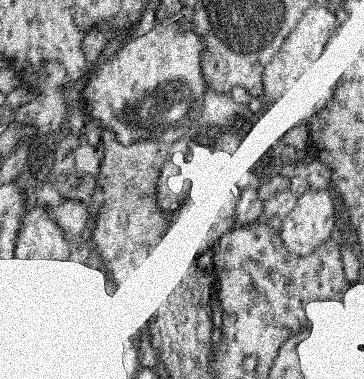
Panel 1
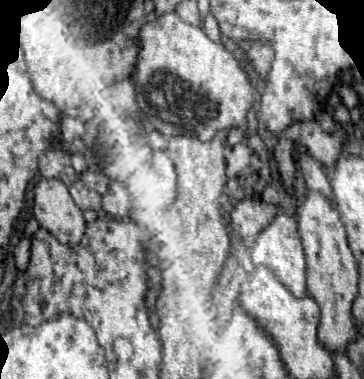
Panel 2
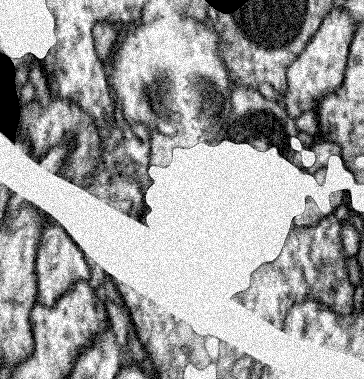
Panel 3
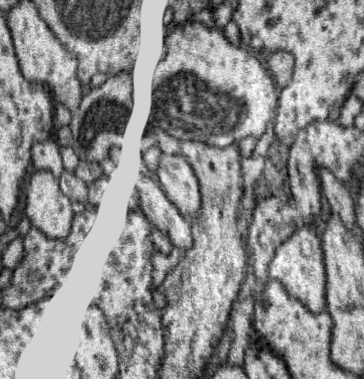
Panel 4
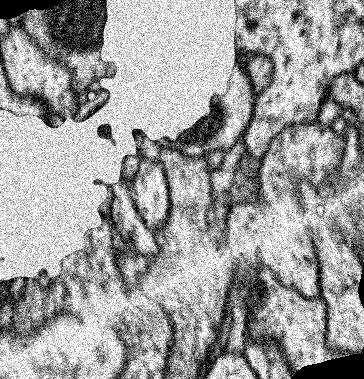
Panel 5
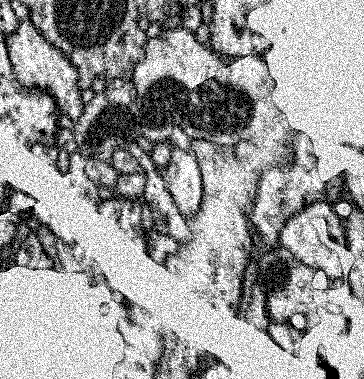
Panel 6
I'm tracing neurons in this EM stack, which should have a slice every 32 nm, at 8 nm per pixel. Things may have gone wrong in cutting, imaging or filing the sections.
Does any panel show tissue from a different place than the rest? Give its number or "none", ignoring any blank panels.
none

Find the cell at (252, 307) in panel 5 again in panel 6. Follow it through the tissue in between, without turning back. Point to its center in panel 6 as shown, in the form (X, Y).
(299, 294)

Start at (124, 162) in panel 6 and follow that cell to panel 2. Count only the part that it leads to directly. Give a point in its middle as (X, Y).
(99, 184)

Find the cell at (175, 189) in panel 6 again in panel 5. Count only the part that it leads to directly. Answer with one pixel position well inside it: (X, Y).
(149, 190)

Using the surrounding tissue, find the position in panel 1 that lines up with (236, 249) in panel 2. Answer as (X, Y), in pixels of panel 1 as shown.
(86, 247)

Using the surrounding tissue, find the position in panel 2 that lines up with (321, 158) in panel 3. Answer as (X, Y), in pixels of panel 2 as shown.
(59, 167)

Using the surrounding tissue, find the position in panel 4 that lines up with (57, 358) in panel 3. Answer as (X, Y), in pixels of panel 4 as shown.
(307, 361)

